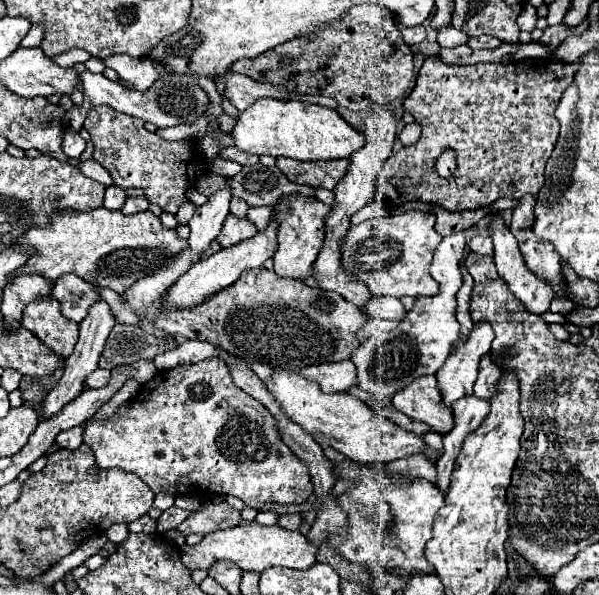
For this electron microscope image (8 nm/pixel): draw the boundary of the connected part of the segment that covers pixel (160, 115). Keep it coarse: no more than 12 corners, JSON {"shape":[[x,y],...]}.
{"shape":[[83,71],[85,101],[155,127],[205,113],[207,93],[189,75],[167,75],[143,93]]}

